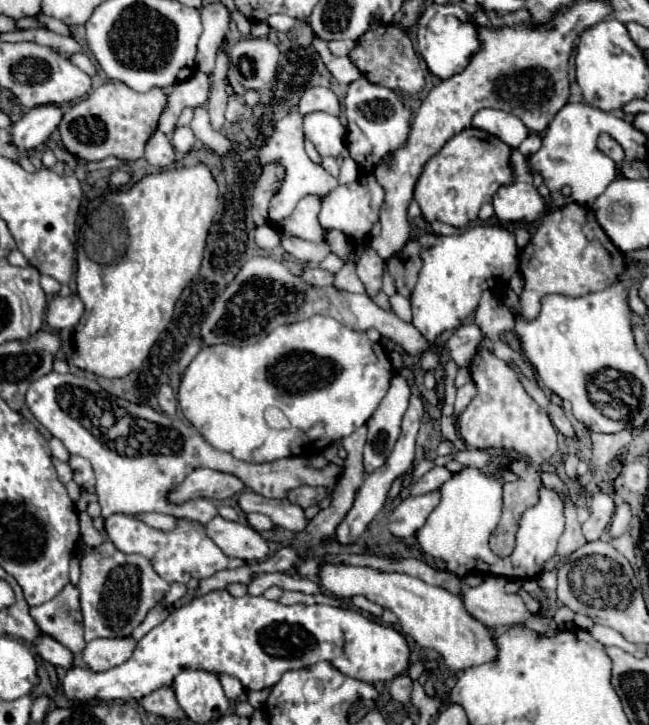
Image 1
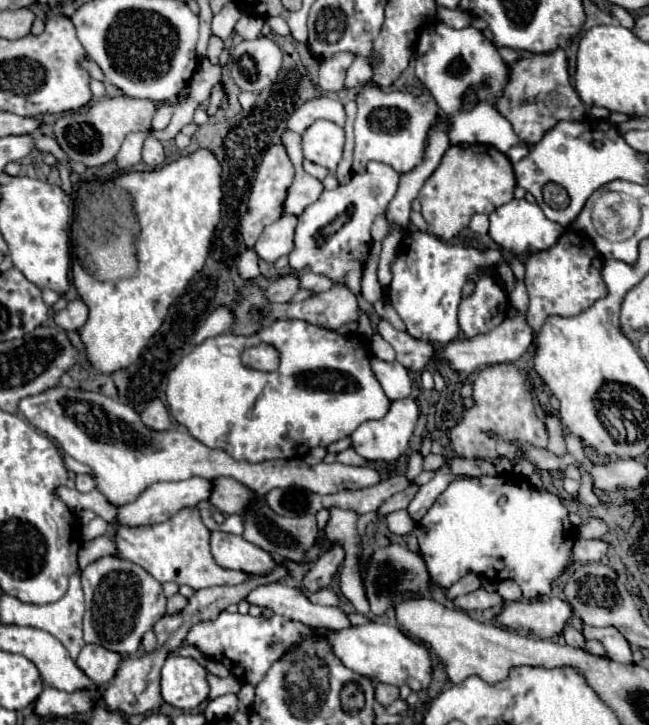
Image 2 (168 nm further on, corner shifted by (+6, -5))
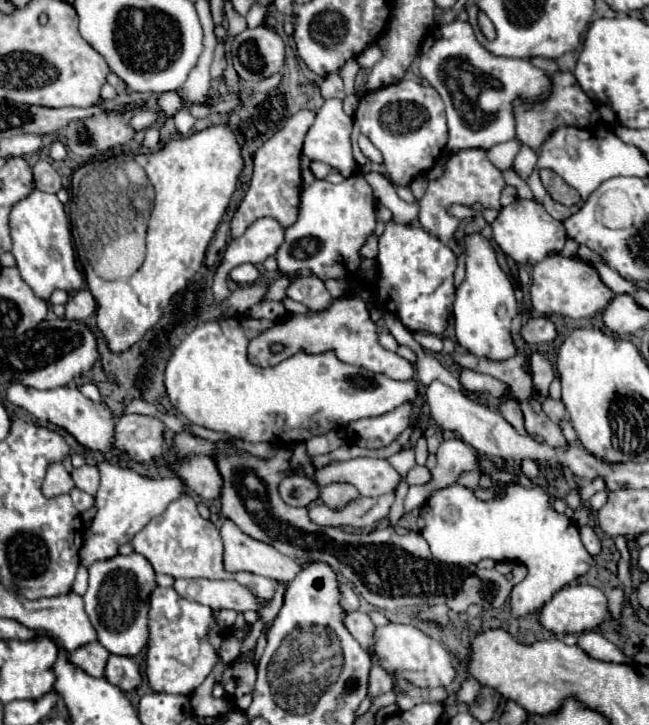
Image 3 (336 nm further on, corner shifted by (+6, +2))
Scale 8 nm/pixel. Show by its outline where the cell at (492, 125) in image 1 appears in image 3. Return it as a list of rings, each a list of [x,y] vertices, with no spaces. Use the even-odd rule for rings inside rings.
[[[453,21],[439,25],[421,45],[421,75],[439,91],[447,107],[449,151],[489,149],[497,143],[515,139],[513,101],[521,99],[527,105],[543,101],[551,95],[551,77],[525,59],[495,57],[483,49],[471,25]]]

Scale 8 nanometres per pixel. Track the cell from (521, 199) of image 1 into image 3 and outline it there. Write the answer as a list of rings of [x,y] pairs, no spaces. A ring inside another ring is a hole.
[[[517,199],[515,203],[503,207],[499,217],[491,223],[491,227],[493,227],[495,243],[501,247],[505,255],[509,255],[519,265],[535,265],[543,261],[547,255],[559,253],[567,239],[563,223],[547,215],[541,203],[527,199]]]

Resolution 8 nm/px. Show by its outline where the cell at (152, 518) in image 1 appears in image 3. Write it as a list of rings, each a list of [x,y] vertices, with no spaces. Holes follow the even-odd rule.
[[[51,463],[47,467],[47,475],[43,481],[43,495],[45,497],[55,497],[61,493],[69,493],[73,489],[73,479],[71,475],[65,471],[65,467],[61,463]]]

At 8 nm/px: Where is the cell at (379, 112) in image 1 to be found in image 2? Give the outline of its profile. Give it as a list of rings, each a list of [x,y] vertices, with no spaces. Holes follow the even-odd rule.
[[[367,82],[355,98],[357,118],[355,118],[355,154],[353,172],[365,172],[367,162],[377,160],[393,166],[399,174],[409,172],[423,158],[423,148],[427,142],[427,130],[435,122],[439,108],[431,94],[411,96],[409,92],[383,90],[375,82]]]

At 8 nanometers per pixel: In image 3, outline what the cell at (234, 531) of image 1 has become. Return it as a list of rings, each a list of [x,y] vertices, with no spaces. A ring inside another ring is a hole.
[[[225,519],[221,525],[221,539],[225,543],[225,569],[227,571],[249,571],[255,575],[263,575],[275,581],[283,581],[283,583],[291,583],[291,579],[295,579],[295,575],[303,569],[295,559],[279,553],[275,547],[261,543],[249,535],[245,535],[231,519]]]

